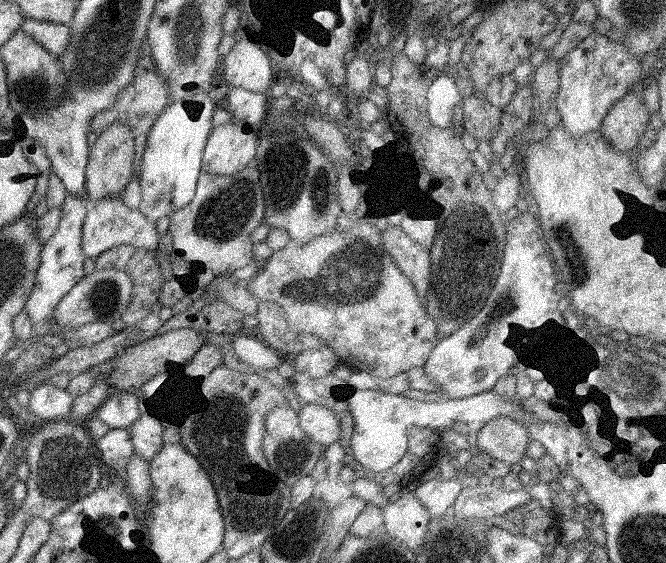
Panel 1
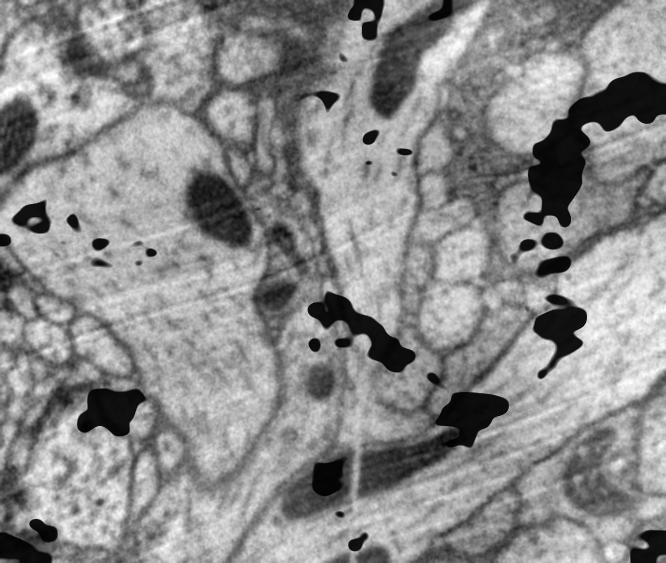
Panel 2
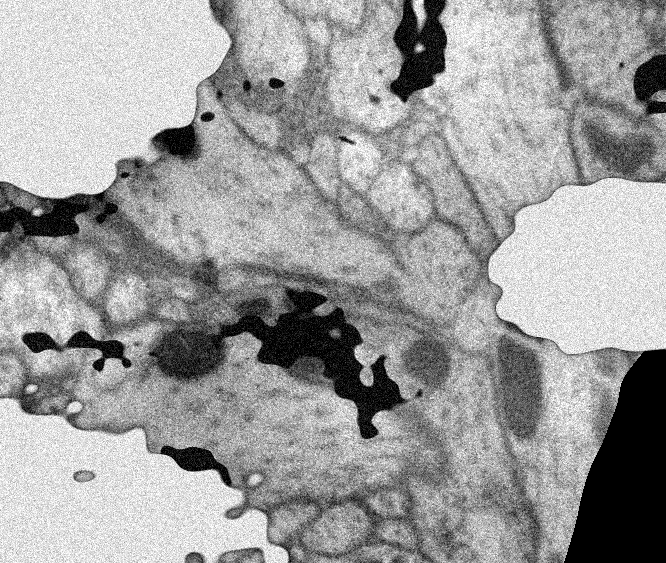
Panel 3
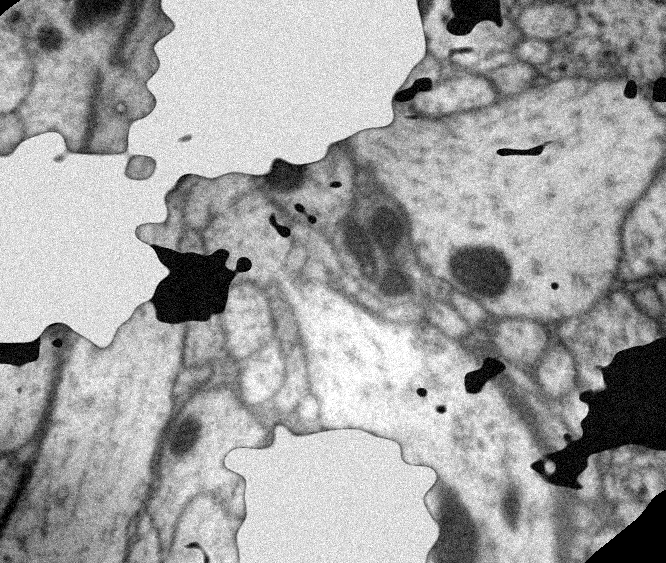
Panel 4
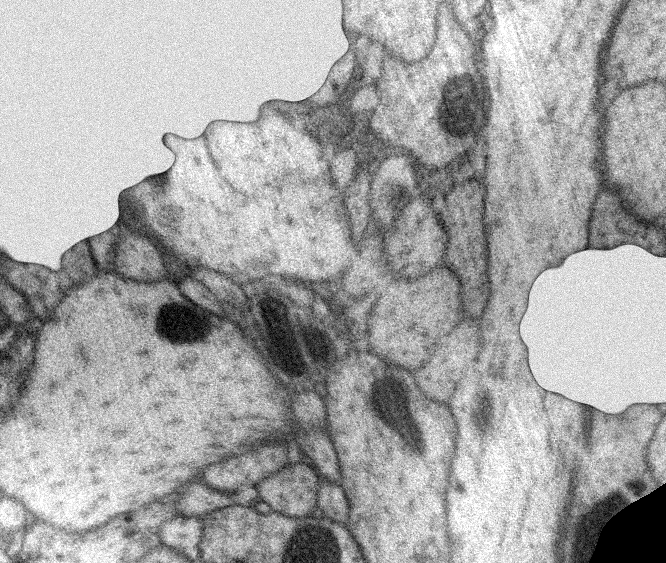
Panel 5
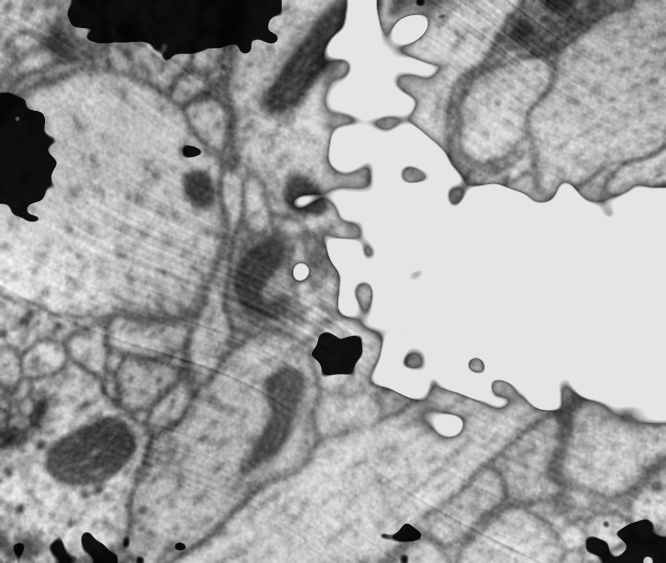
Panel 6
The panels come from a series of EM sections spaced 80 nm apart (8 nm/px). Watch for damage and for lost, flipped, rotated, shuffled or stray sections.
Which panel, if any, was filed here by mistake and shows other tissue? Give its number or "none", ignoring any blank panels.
1

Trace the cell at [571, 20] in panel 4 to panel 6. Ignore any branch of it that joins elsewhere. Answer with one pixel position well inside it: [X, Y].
[4, 365]

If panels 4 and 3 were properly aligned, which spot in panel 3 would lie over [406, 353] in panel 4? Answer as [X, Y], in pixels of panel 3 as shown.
[221, 250]

